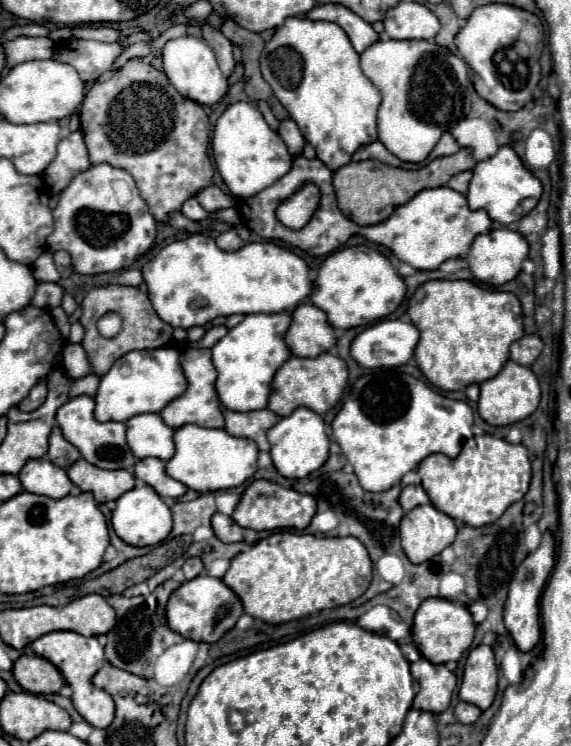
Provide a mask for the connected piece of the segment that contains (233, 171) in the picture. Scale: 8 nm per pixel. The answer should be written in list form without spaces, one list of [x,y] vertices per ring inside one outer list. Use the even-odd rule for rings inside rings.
[[[246,101],[230,105],[218,117],[212,133],[212,155],[226,187],[236,199],[244,199],[260,189],[266,189],[272,185],[272,181],[284,177],[292,167],[292,155],[288,153],[280,135],[272,131],[262,113]]]

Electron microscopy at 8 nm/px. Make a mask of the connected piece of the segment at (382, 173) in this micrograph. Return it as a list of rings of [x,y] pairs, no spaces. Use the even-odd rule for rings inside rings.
[[[460,149],[454,155],[448,157],[438,157],[432,163],[428,163],[422,169],[416,171],[406,171],[398,167],[390,167],[382,161],[370,159],[370,161],[358,161],[358,163],[348,163],[334,171],[334,191],[338,197],[340,211],[352,219],[358,225],[376,225],[382,223],[384,219],[390,217],[390,213],[410,201],[418,191],[430,189],[430,187],[442,187],[450,181],[452,175],[468,171],[476,165],[474,157],[470,155],[468,149]]]

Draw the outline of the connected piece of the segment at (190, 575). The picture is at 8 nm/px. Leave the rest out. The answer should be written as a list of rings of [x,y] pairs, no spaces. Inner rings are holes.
[[[190,557],[190,559],[186,559],[182,571],[184,571],[186,579],[194,579],[194,577],[198,577],[204,571],[204,563],[202,563],[200,557]]]

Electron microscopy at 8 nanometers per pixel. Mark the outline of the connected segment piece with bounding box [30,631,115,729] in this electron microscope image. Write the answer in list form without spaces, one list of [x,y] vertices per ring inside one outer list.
[[[52,631],[36,639],[32,645],[32,651],[38,657],[44,657],[52,661],[52,665],[58,667],[58,671],[66,677],[66,683],[72,687],[72,703],[82,718],[86,719],[92,727],[106,729],[115,717],[115,704],[112,697],[102,689],[92,684],[92,675],[100,671],[105,663],[104,647],[98,643],[96,637],[84,637],[80,633],[72,631]]]

